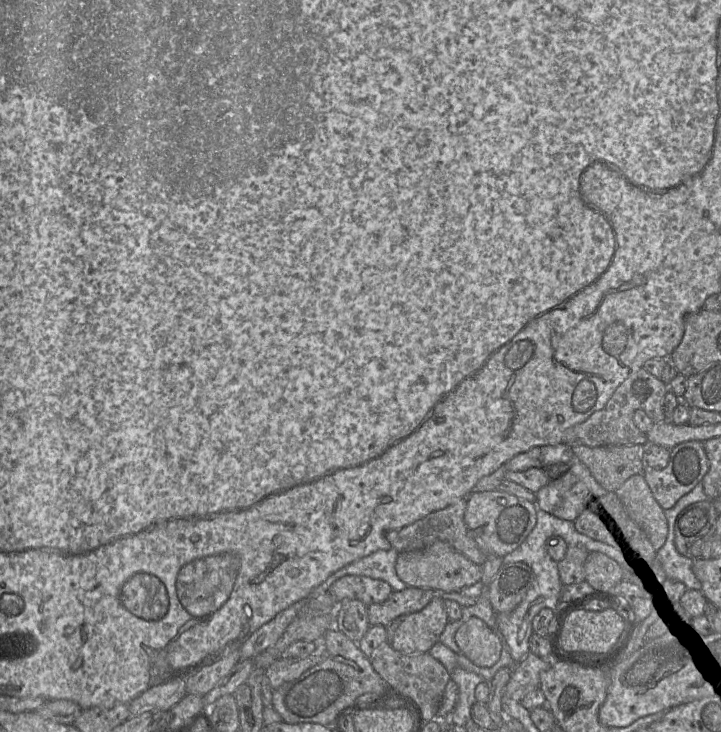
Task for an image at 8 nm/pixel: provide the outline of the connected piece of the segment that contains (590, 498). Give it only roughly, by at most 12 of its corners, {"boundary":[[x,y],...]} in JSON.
{"boundary":[[579,461],[535,496],[540,510],[574,522],[604,489]]}

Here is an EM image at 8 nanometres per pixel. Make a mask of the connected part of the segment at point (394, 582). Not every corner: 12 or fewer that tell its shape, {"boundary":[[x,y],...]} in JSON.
{"boundary":[[378,550],[329,576],[309,594],[317,597],[348,575],[387,582],[393,591],[407,585],[396,573],[398,552]]}

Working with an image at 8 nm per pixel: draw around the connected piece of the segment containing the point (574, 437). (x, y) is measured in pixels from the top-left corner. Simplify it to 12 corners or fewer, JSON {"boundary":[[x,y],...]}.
{"boundary":[[641,368],[603,409],[568,428],[570,447],[645,445],[642,409],[665,421],[668,385]]}

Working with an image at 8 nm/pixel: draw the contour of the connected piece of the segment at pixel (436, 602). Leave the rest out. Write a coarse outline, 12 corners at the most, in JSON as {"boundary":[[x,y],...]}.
{"boundary":[[436,595],[387,625],[403,654],[429,652],[448,621]]}

